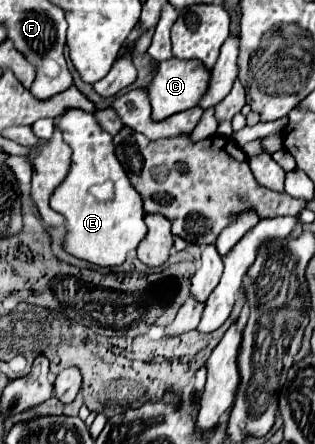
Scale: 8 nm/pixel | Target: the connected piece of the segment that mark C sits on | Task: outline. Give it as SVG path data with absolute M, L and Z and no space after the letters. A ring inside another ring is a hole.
M171 58L171 60L159 62L157 72L155 72L155 76L153 76L153 80L147 88L153 122L155 120L161 122L161 120L169 118L171 114L177 114L177 112L183 112L183 110L189 110L189 108L197 106L197 102L205 94L207 86L209 86L209 70L205 70L203 64L197 62L197 60Z

